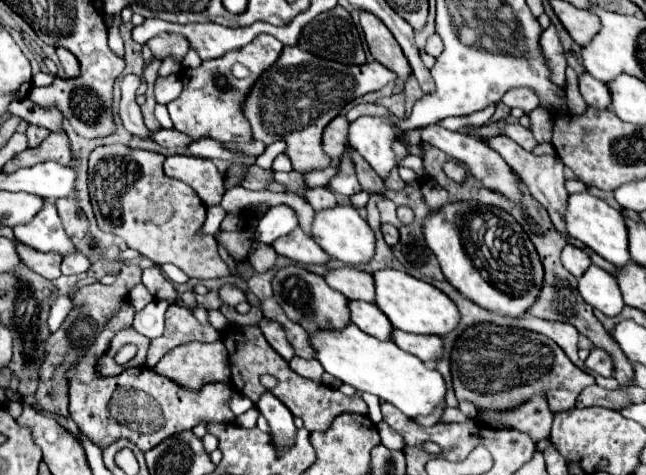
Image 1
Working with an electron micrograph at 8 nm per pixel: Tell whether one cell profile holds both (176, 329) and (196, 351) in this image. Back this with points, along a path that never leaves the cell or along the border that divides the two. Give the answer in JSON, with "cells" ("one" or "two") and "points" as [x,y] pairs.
{"cells":"two","points":[[154,367],[169,350],[181,346],[181,344],[188,344],[192,341],[216,342],[219,339]]}

